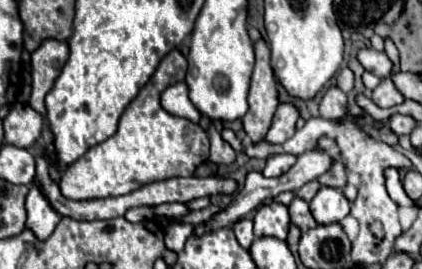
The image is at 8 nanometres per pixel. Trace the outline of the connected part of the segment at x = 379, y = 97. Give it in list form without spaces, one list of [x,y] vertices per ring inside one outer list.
[[[383,78],[381,84],[371,92],[371,100],[383,108],[383,102],[401,102],[403,96],[397,92],[397,88],[393,86],[391,78]]]

